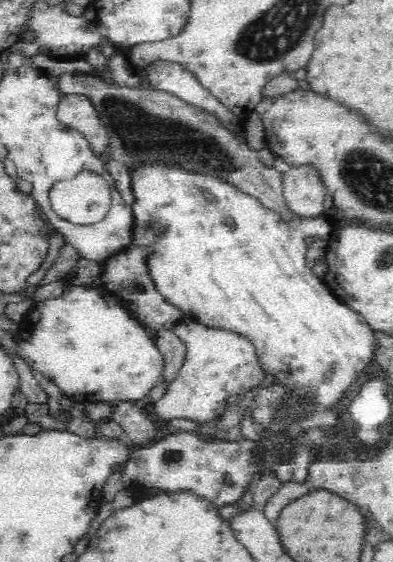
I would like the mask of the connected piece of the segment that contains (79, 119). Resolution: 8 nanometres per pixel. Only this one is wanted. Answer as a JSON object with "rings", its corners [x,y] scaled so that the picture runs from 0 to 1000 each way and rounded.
{"rings":[[[198,167],[163,169],[142,205],[155,221],[204,235],[229,254],[242,276],[272,278],[275,235],[226,173]]]}

